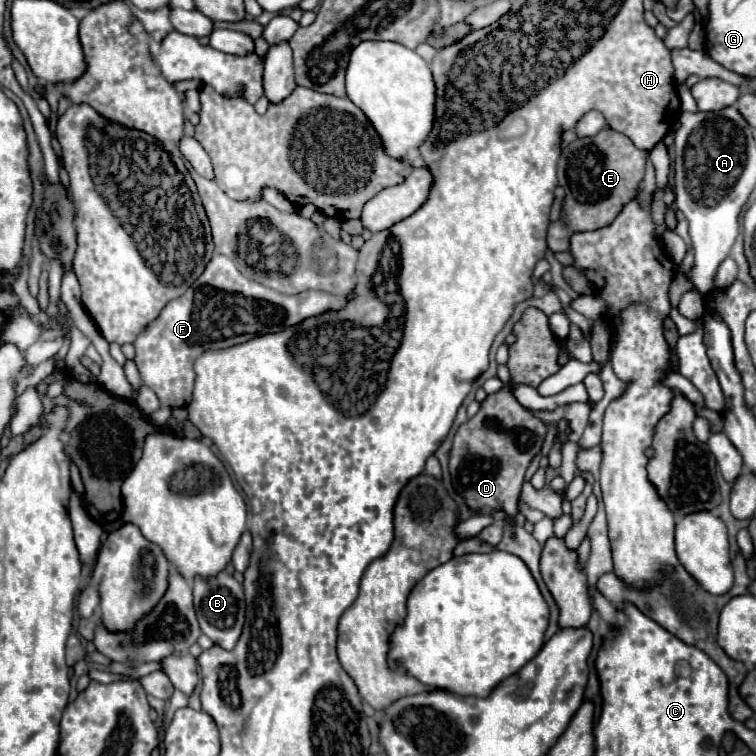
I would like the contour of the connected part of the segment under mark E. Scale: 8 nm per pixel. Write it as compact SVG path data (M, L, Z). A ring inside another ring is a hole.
M602 129L594 137L582 137L570 143L558 161L558 183L566 189L566 201L570 207L564 207L562 211L566 219L550 223L548 247L552 251L568 251L570 235L574 231L608 225L608 221L620 213L622 205L636 195L644 179L644 167L644 151L640 151L626 135L612 129Z

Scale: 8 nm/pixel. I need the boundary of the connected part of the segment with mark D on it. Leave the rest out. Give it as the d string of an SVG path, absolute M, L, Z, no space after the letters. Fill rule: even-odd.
M504 385L500 391L488 395L480 411L458 427L448 467L454 491L472 513L490 509L504 511L506 519L516 519L526 469L530 461L540 455L546 431L548 425L518 403L512 385Z

